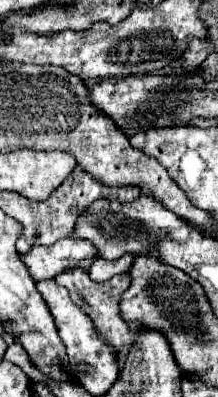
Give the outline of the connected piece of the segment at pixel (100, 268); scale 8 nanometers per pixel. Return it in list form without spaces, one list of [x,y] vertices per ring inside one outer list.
[[[125,254],[123,258],[113,262],[105,258],[95,258],[87,272],[89,272],[89,278],[93,278],[95,282],[105,282],[105,280],[111,280],[113,276],[119,276],[121,272],[127,272],[131,268],[131,262],[133,262],[131,254]]]

